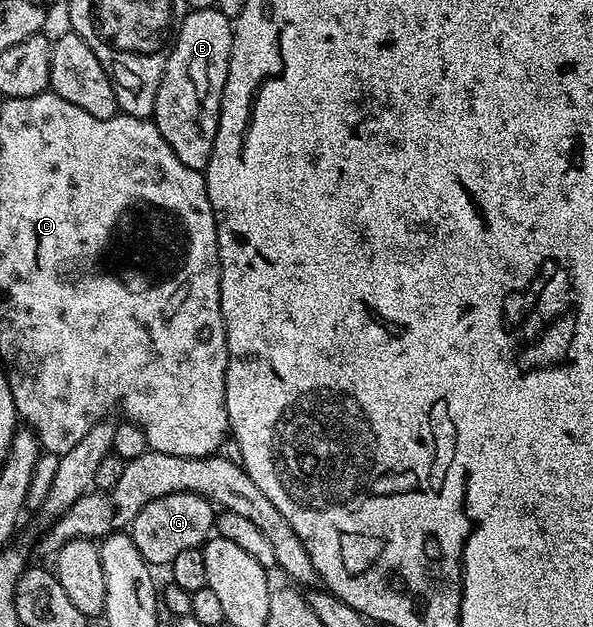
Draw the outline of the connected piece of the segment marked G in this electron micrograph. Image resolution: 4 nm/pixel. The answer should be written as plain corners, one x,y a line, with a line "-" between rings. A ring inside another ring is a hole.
175,492
154,498
154,502
146,502
146,506
138,510
138,518
134,518
130,529
134,546
138,546
138,554
142,554
149,566
171,565
172,560
182,554
182,550
200,548
213,535
218,516
212,511
212,501
194,492

